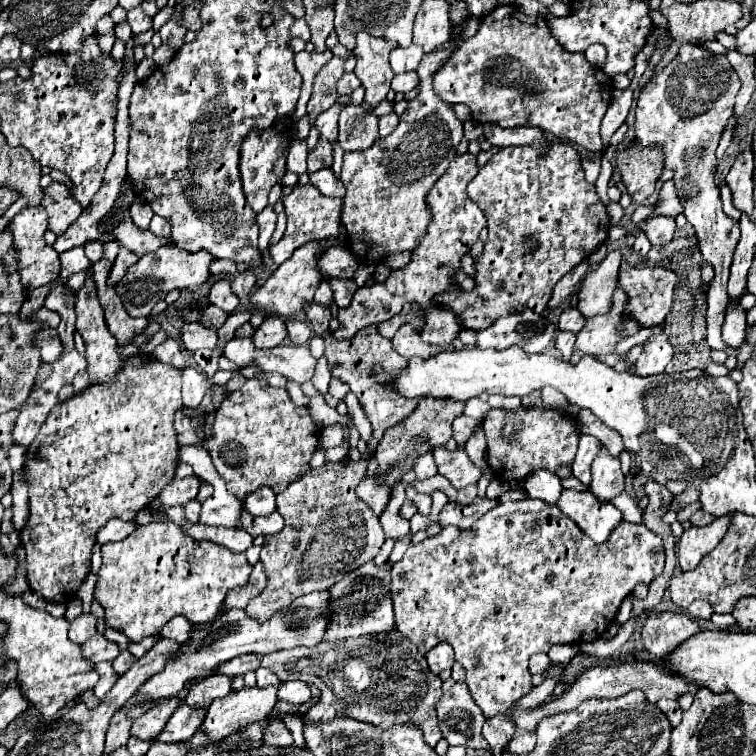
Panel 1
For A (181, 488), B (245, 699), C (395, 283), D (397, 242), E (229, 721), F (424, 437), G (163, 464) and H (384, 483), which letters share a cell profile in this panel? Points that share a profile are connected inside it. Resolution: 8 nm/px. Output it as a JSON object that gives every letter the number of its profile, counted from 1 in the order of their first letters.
{"A":1,"B":2,"C":3,"D":4,"E":2,"F":5,"G":6,"H":5}

